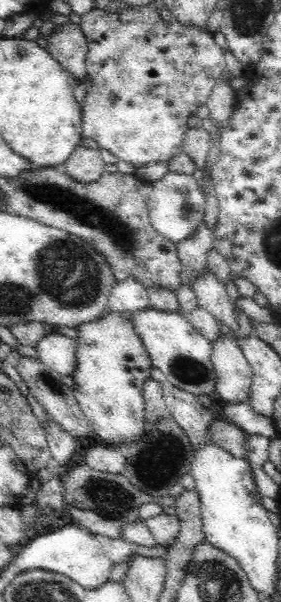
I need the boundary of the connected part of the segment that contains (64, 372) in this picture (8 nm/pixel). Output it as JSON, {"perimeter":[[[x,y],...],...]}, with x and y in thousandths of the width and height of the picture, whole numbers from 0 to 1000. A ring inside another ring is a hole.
{"perimeter":[[[174,551],[128,581],[153,606],[224,626],[260,626],[278,610],[278,566],[203,551]]]}

